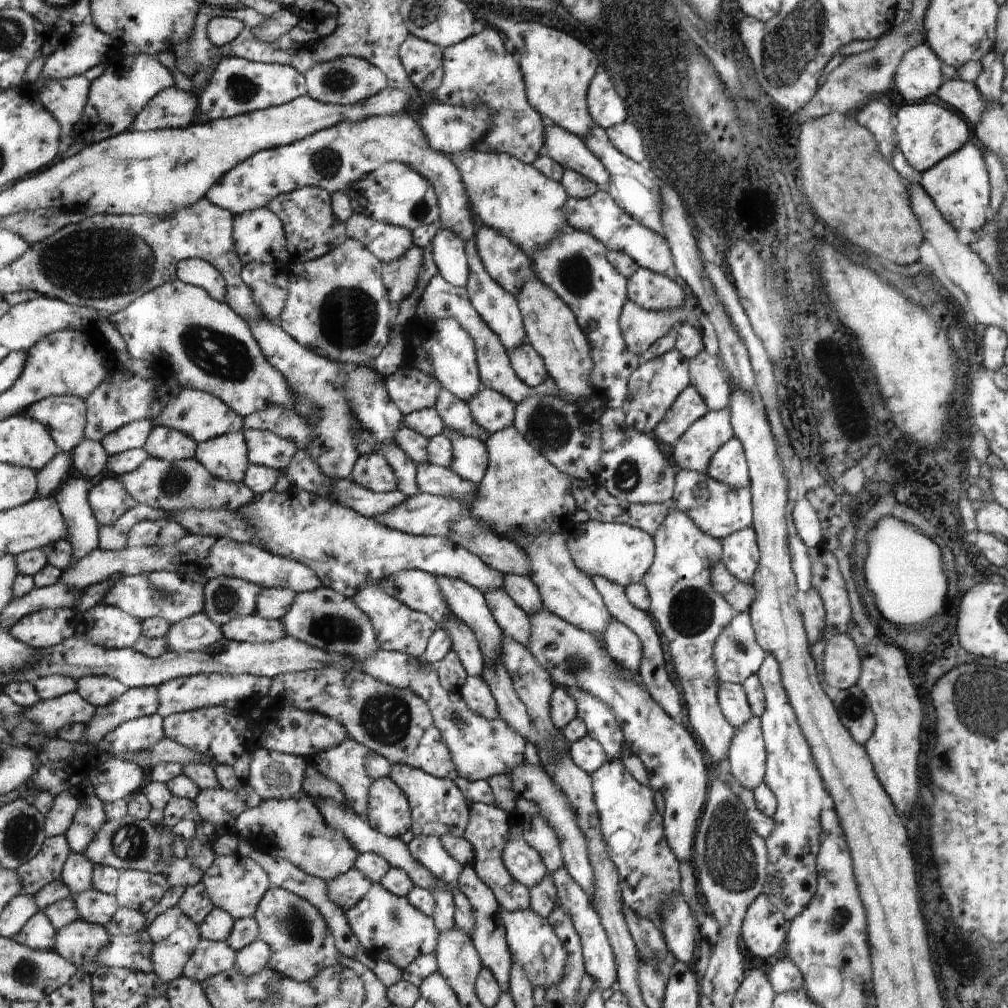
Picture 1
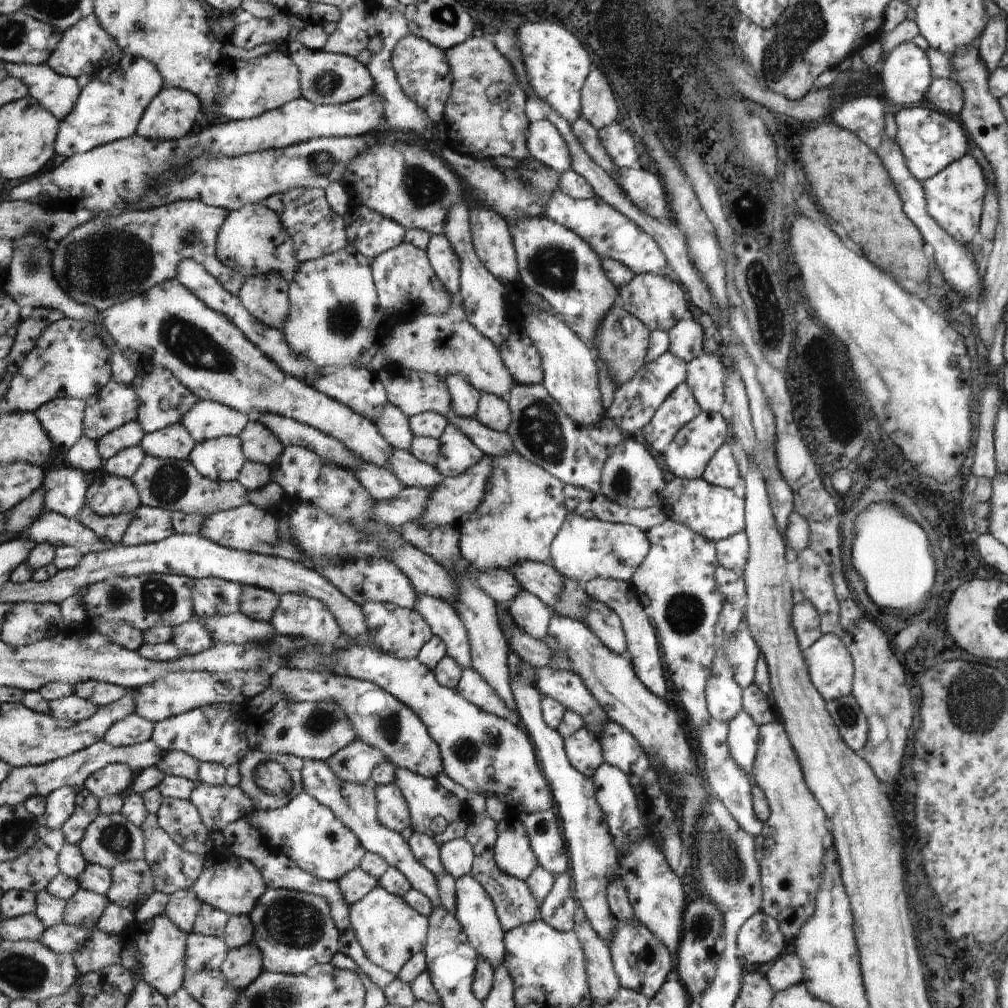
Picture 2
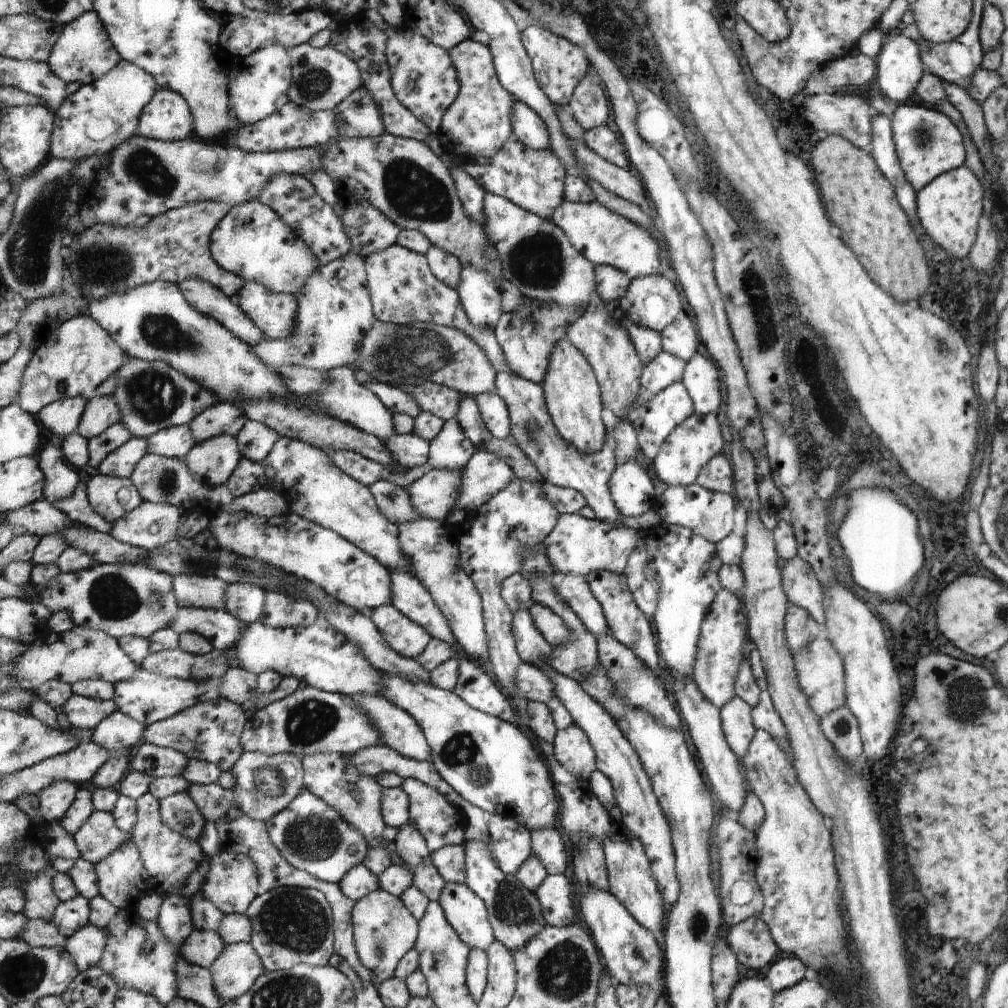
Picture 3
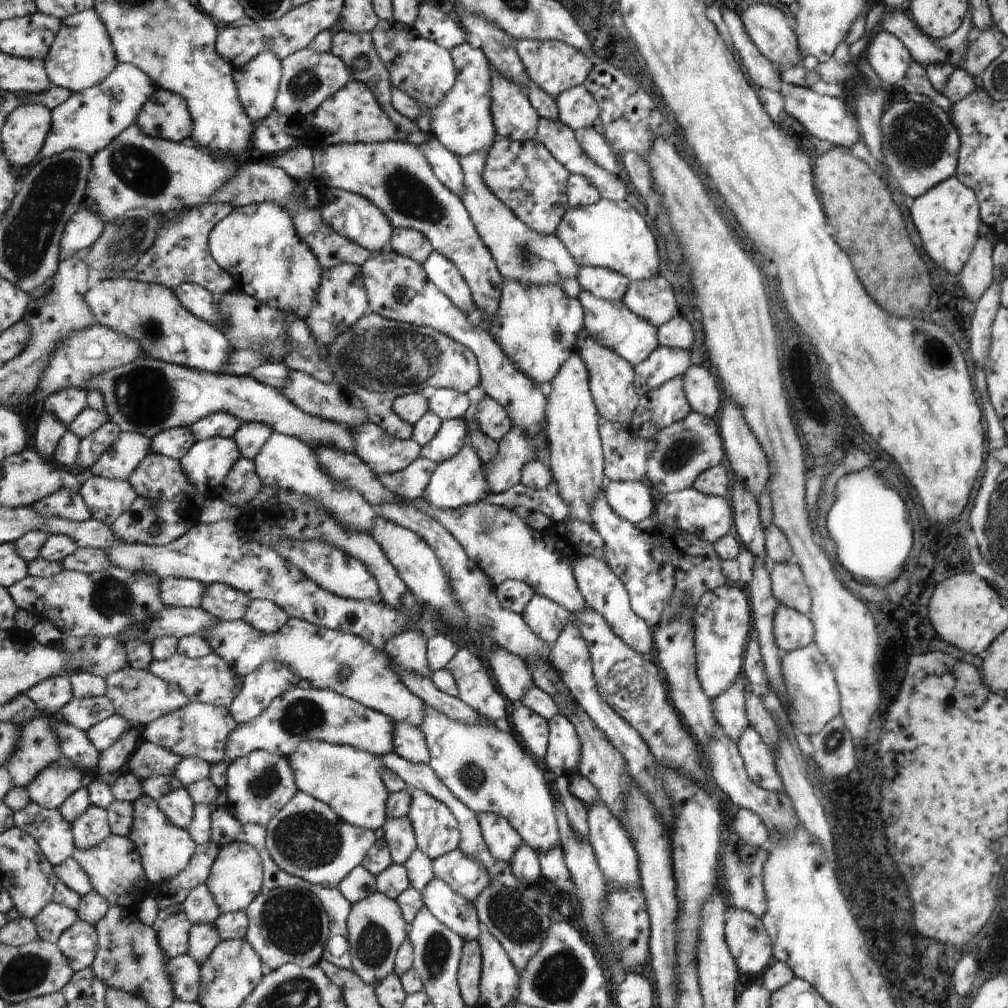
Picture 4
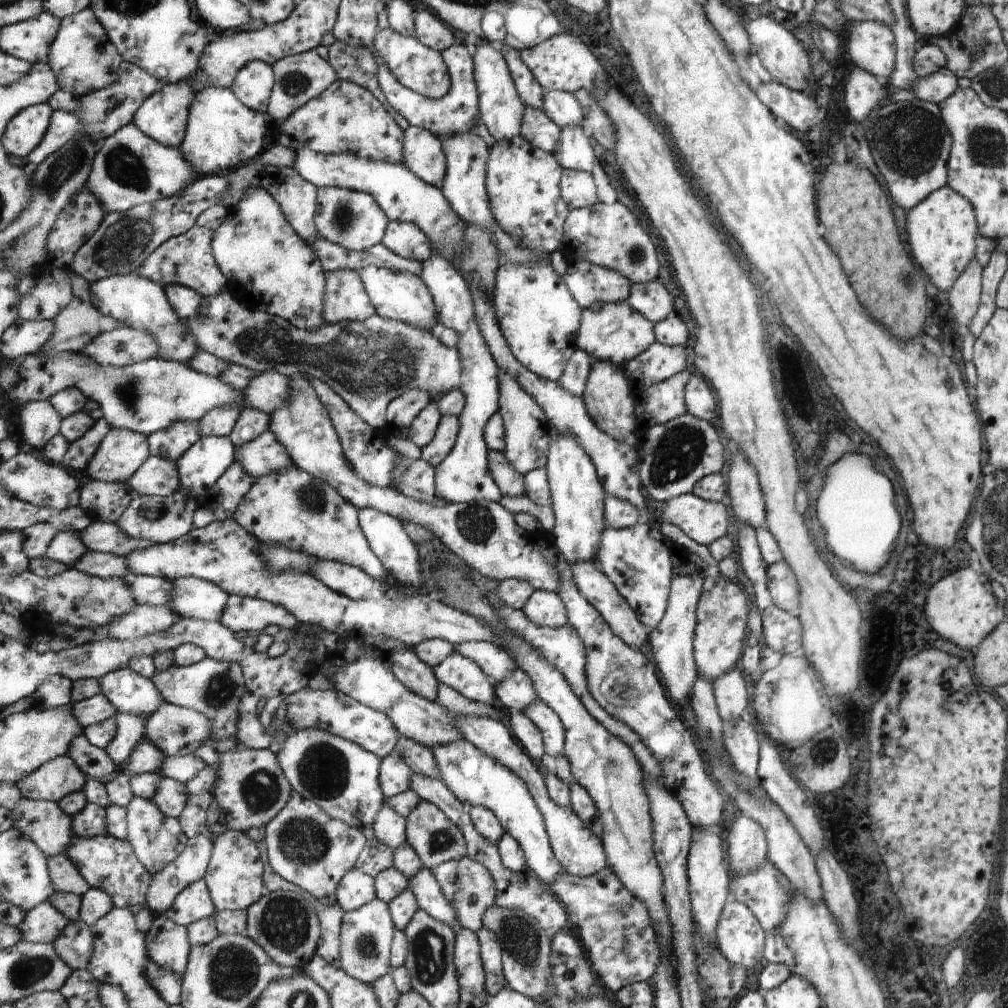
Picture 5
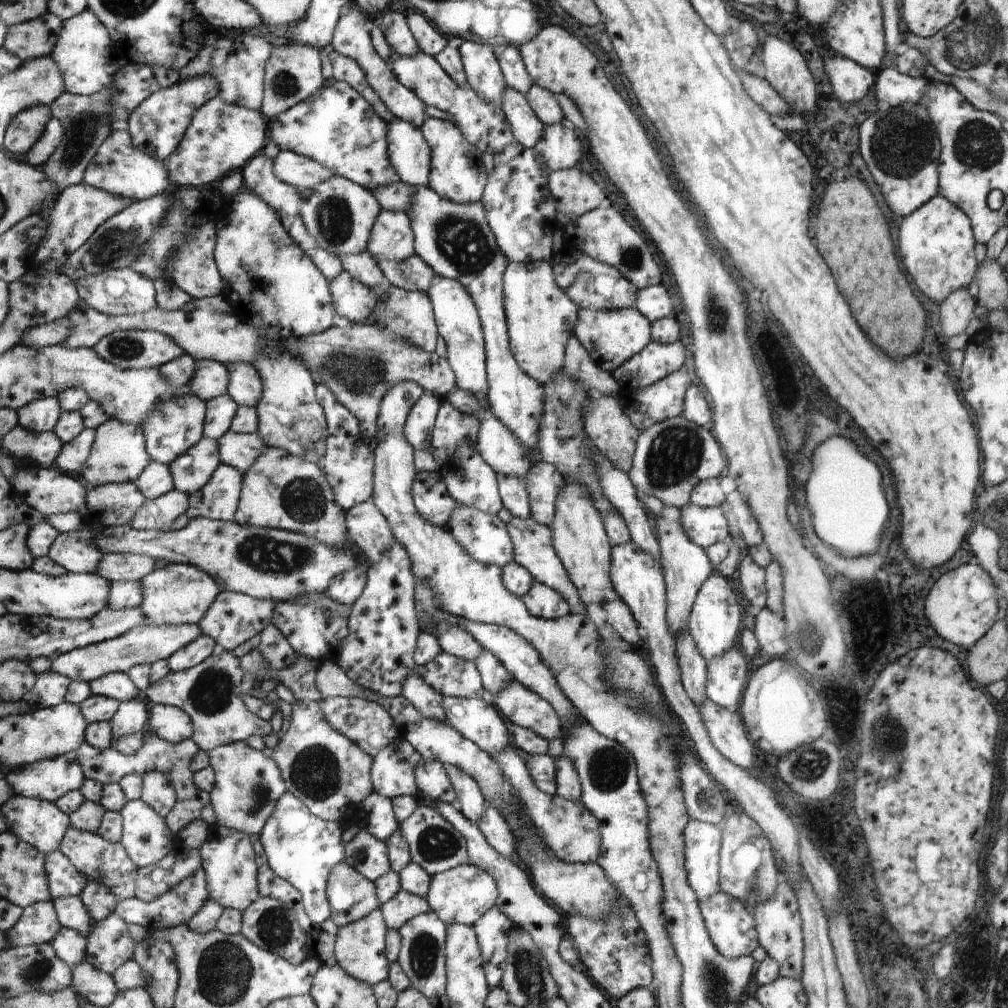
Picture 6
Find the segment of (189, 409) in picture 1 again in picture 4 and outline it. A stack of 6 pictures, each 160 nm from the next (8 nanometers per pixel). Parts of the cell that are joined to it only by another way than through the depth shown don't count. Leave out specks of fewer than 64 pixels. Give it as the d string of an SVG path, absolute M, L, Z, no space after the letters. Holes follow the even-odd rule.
M217 412L206 415L204 419L198 420L192 425L192 431L196 436L196 441L204 439L214 439L216 437L226 437L232 439L242 426L242 421L227 412Z

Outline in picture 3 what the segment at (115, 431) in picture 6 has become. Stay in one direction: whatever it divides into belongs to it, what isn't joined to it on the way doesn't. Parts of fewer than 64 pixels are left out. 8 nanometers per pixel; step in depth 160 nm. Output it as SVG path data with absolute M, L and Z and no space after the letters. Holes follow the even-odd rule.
M132 436L128 442L107 454L99 464L98 470L104 476L130 479L137 464L148 453L148 440Z

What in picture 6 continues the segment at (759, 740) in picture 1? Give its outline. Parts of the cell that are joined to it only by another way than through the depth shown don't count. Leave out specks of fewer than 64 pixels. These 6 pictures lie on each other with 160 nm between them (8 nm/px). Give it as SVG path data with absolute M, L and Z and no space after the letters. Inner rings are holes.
M734 648L710 659L705 682L707 698L722 708L738 711L747 687L746 672L748 666L742 652Z

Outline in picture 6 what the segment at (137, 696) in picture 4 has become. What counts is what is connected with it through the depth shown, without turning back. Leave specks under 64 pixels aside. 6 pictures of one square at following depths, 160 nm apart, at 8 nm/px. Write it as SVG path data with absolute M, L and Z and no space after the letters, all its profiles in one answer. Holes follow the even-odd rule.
M116 671L93 680L89 687L94 695L107 696L119 700L120 703L137 699L140 691L127 674Z

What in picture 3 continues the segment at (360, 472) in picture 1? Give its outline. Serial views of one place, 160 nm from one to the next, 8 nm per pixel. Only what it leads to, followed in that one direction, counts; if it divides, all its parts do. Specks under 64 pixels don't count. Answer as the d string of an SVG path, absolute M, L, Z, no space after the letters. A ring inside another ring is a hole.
M379 480L370 486L378 508L390 521L400 527L401 523L422 518L412 506L408 491L387 480Z

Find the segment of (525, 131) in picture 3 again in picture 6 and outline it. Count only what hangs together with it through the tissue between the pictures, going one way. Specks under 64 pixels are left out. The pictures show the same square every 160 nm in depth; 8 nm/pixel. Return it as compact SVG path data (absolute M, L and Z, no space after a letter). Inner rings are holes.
M462 41L461 59L464 61L469 86L486 102L501 108L501 98L505 91L505 77L493 47L482 42Z

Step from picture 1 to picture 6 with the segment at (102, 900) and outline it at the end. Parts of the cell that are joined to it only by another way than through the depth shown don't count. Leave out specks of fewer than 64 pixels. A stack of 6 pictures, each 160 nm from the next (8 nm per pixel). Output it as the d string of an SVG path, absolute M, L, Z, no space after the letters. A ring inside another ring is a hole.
M48 900L25 909L20 922L9 930L9 947L29 947L49 943L58 929L59 923L53 902Z

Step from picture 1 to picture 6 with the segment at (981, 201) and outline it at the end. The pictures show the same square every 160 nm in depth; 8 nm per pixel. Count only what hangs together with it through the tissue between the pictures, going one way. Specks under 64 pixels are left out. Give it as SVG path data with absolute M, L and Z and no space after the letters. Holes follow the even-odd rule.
M942 194L933 196L924 206L913 212L912 215L900 219L900 236L898 244L902 248L902 264L905 264L906 272L914 280L918 290L931 298L935 303L942 303L954 291L966 288L974 277L977 276L978 262L974 258L974 237L970 228L969 216L962 209L951 203Z

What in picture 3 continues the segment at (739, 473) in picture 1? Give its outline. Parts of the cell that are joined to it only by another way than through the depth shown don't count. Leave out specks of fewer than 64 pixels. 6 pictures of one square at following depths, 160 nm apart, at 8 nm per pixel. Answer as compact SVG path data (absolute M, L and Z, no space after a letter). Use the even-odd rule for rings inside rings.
M724 455L713 456L714 460L710 459L705 464L704 470L697 476L697 483L702 485L702 488L710 489L712 492L728 493L734 496L734 474L730 462L724 458Z

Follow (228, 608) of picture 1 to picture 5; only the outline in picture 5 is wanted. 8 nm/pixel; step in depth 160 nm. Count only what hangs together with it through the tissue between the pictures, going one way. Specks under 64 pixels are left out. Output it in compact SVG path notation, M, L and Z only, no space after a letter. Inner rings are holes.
M132 575L126 579L126 584L131 587L136 605L168 606L174 596L174 584L166 578Z

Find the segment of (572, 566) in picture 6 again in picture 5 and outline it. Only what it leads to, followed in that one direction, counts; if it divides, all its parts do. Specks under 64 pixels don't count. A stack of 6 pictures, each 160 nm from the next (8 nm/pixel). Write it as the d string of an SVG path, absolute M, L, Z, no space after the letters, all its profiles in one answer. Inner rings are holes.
M560 432L549 448L549 459L545 468L551 493L550 502L556 518L552 534L557 551L569 564L590 562L598 553L601 535L606 528L605 502L608 498L597 476L597 466L574 436Z

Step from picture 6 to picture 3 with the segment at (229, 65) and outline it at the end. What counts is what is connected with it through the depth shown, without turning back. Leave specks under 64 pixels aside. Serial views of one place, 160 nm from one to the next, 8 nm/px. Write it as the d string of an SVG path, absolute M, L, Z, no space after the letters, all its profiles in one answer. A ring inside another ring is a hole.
M274 43L260 47L245 58L243 65L231 68L229 77L231 107L237 119L244 125L258 123L290 101L288 92L293 78L292 58L289 56L289 51L282 45Z

